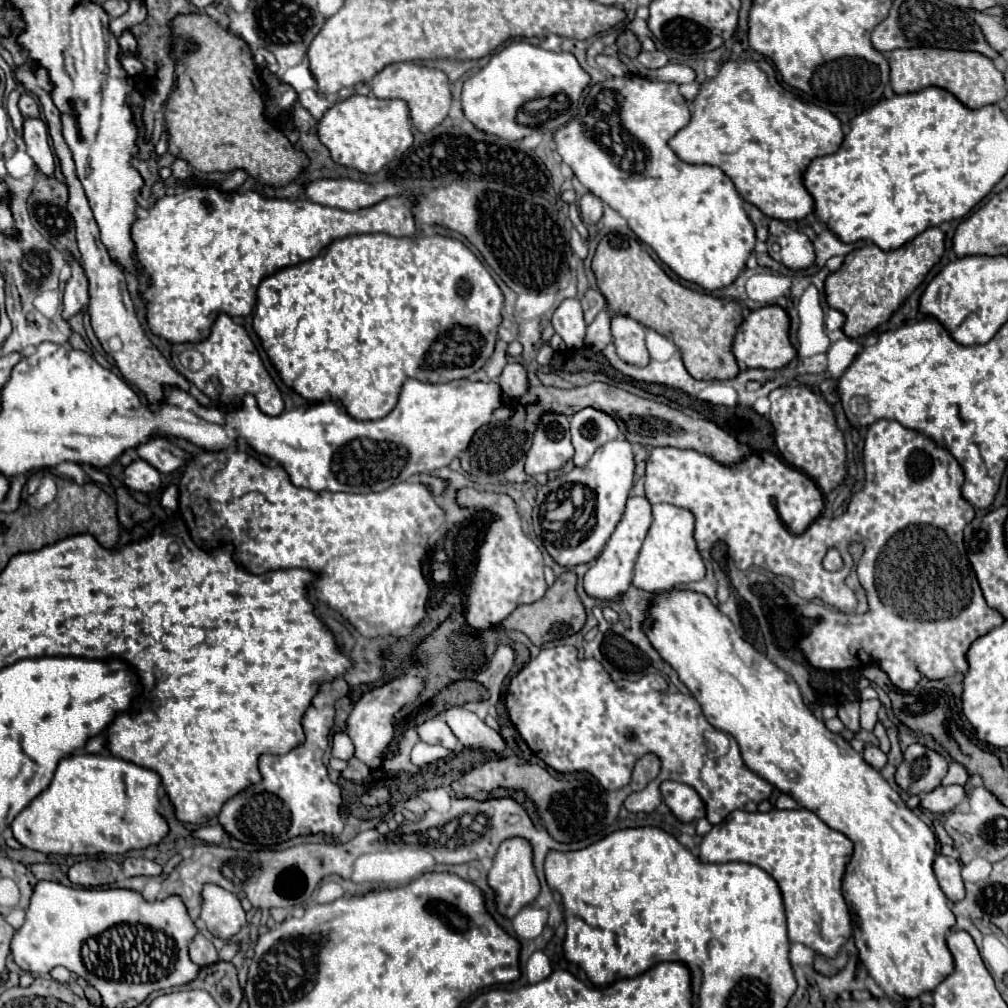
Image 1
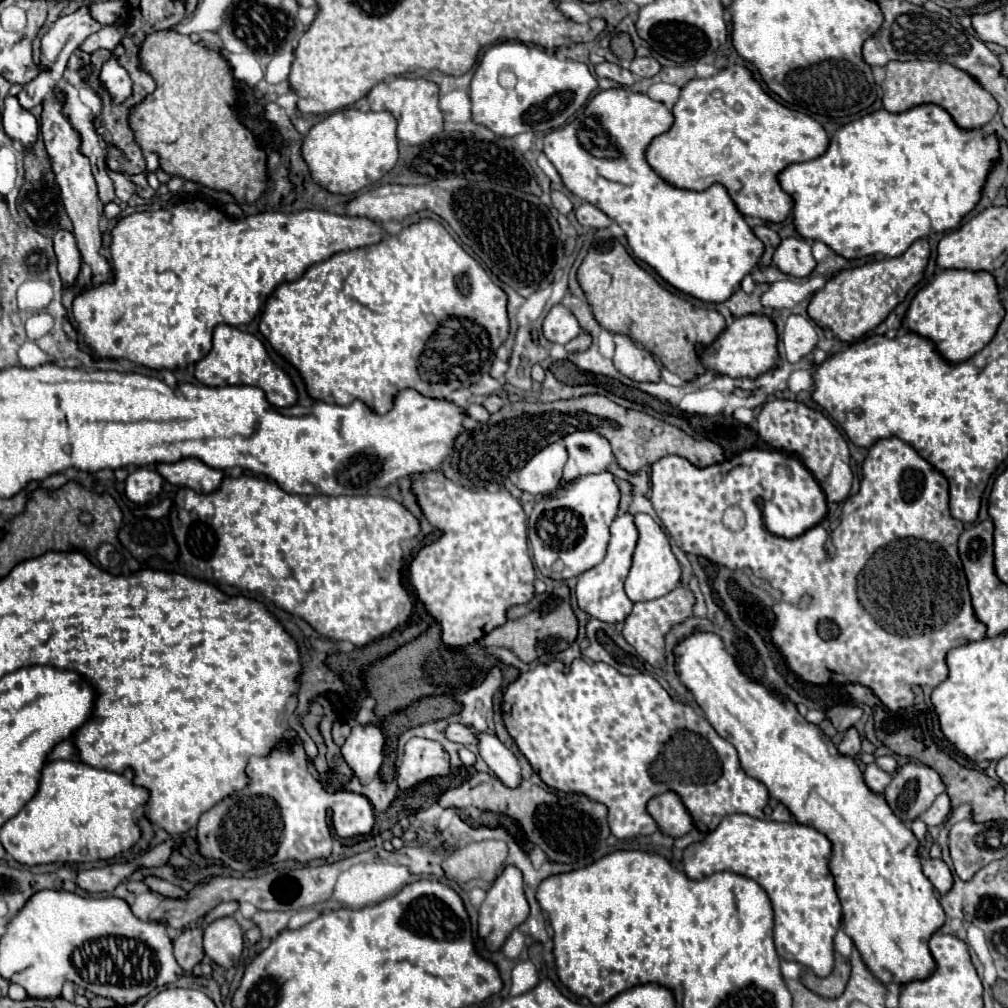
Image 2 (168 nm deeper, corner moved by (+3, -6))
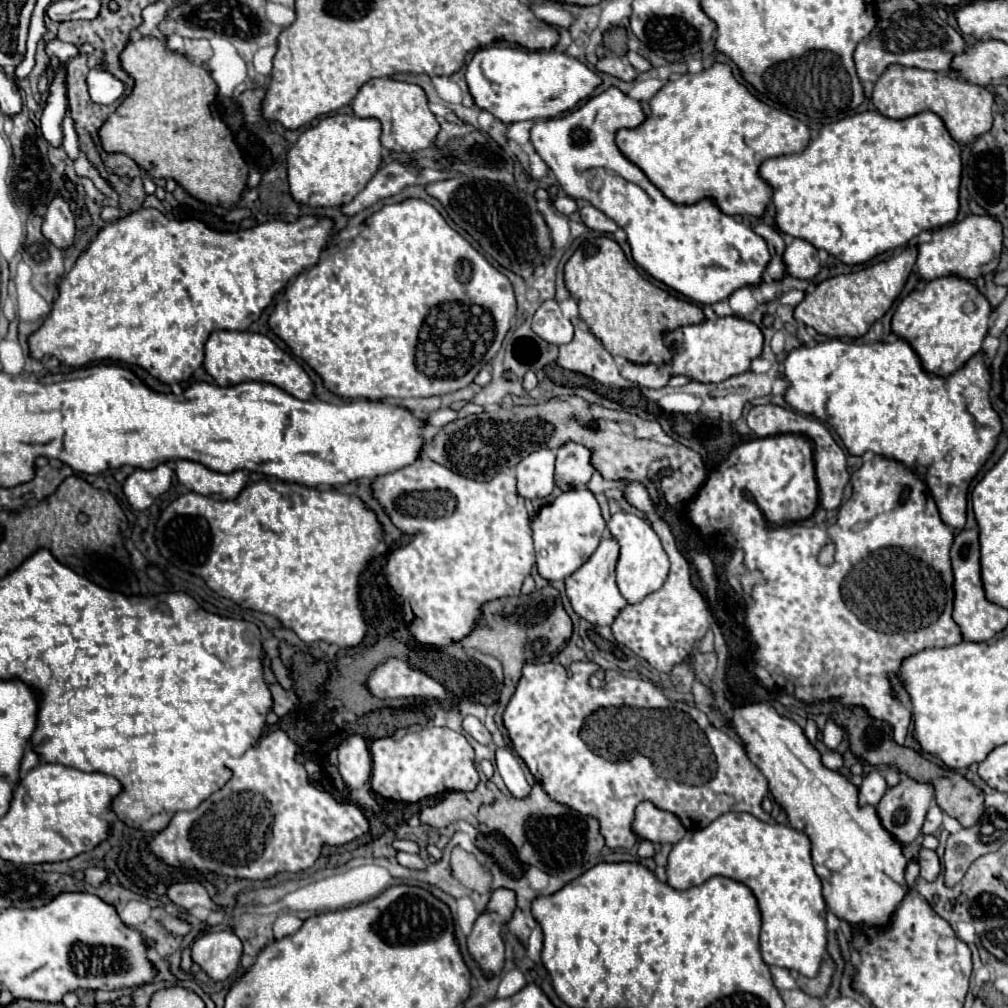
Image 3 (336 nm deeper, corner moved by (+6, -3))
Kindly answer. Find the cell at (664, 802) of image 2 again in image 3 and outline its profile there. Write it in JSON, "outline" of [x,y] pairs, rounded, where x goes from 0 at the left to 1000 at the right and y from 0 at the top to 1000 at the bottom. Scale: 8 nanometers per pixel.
{"outline":[[[636,796],[632,800],[628,825],[634,833],[644,833],[648,837],[672,837],[680,829],[674,812],[660,804],[652,804],[646,796]]]}

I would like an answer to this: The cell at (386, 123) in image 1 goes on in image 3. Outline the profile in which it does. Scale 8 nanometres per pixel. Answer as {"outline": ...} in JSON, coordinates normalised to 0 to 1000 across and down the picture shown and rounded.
{"outline":[[[332,113],[303,129],[285,153],[285,181],[291,198],[307,206],[346,202],[378,165],[378,123],[372,117]]]}

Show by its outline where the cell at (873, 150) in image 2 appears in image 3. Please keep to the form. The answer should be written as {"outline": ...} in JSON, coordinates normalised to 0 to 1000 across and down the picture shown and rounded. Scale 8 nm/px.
{"outline":[[[854,111],[844,117],[836,117],[828,123],[820,123],[814,127],[813,135],[801,143],[801,147],[793,153],[781,153],[781,155],[771,155],[771,157],[761,157],[755,167],[753,175],[765,183],[767,187],[767,204],[769,204],[769,222],[777,232],[783,232],[787,236],[801,238],[809,246],[814,246],[834,260],[846,264],[846,262],[856,262],[868,256],[870,252],[876,252],[880,248],[898,244],[904,236],[908,236],[916,228],[928,228],[938,222],[943,222],[951,210],[951,183],[953,183],[953,145],[941,135],[936,119],[926,113],[926,111],[914,111],[898,119],[884,119],[872,111]]]}

